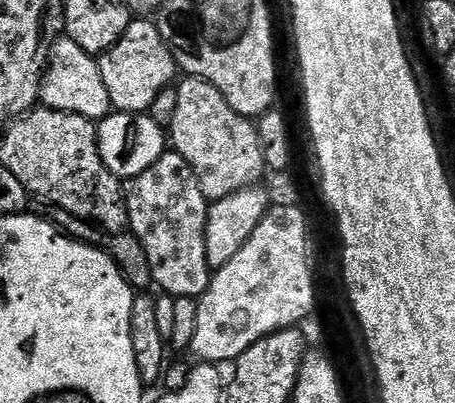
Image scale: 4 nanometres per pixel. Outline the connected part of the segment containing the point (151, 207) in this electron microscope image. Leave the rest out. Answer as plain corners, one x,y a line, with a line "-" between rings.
169,149
164,155
147,169
147,173
139,173
139,177
128,180
124,188
125,208
129,214
129,231
147,249
147,261
151,265
151,277
154,284
164,294
178,299
197,299
209,288
211,269
207,265
207,241
205,226
210,200
206,199
203,189
199,189
199,181
192,169
183,161
178,151

